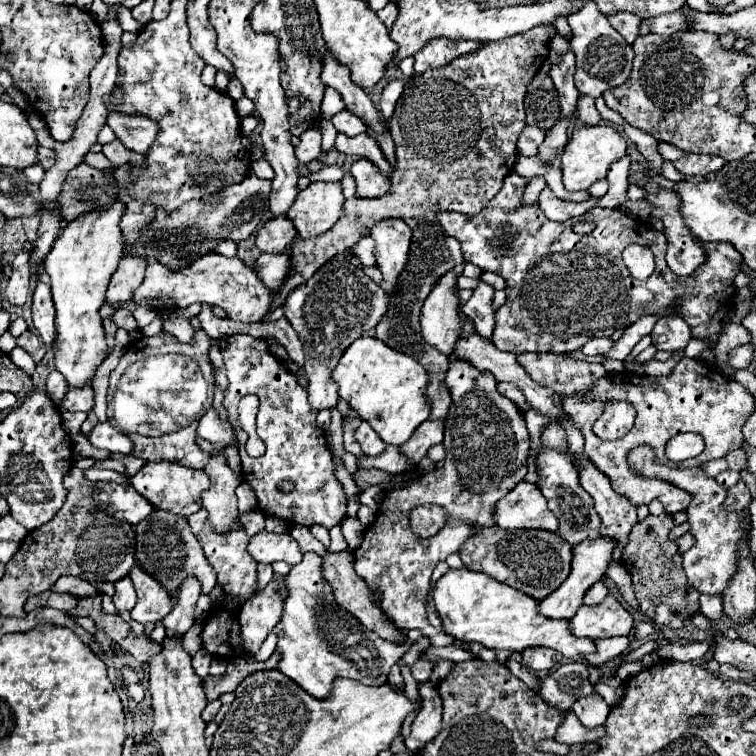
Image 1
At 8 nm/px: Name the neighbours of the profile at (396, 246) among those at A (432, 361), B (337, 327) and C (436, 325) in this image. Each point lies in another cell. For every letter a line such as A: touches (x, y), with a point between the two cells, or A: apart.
A: touches (405, 263)
B: touches (384, 289)
C: apart

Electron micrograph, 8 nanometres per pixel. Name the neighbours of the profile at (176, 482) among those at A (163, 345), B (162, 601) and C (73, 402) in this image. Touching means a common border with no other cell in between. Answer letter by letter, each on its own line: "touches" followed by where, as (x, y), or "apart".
A: touches (175, 462)
B: apart
C: apart

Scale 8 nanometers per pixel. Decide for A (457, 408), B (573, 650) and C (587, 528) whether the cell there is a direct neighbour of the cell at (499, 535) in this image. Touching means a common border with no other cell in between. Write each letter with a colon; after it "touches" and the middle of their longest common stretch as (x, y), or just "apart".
A: touches (472, 531)
B: touches (502, 582)
C: touches (564, 539)

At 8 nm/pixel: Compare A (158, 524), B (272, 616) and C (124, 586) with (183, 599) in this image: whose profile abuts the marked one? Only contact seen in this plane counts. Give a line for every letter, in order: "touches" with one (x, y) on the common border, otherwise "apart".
A: touches (184, 581)
B: apart
C: apart

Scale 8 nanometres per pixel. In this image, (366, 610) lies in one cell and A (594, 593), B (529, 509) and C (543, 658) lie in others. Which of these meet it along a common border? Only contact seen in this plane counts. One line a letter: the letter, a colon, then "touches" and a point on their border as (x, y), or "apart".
A: apart
B: apart
C: apart

